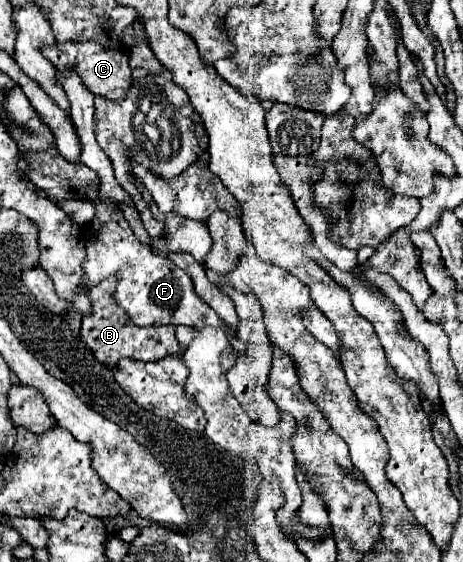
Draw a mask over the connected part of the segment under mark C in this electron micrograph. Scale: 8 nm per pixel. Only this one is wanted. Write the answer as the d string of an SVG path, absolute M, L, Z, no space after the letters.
M80 39L80 41L66 41L66 43L54 43L54 45L42 45L44 57L52 61L54 67L64 69L64 67L74 67L78 75L82 77L84 85L94 93L94 95L104 95L108 99L120 101L124 97L124 91L132 83L132 71L128 65L128 55L124 51L116 49L106 49L104 45L90 41L90 39Z

